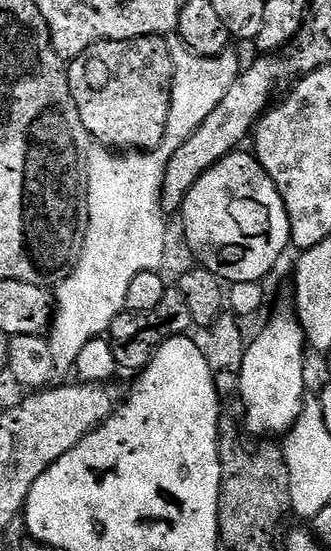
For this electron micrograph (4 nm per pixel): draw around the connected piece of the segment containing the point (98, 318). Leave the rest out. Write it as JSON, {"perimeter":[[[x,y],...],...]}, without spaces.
{"perimeter":[[[178,36],[170,39],[175,83],[171,89],[171,107],[169,108],[169,124],[165,128],[165,136],[157,148],[150,152],[112,152],[108,147],[98,144],[87,150],[87,199],[89,200],[89,228],[85,232],[83,255],[75,270],[64,281],[54,287],[53,301],[55,316],[49,331],[49,341],[53,348],[53,364],[56,371],[74,371],[77,356],[81,356],[81,348],[95,338],[104,337],[110,331],[115,317],[127,310],[125,295],[129,283],[137,277],[137,272],[162,271],[163,261],[167,258],[167,222],[161,204],[161,188],[165,180],[165,170],[169,168],[169,160],[177,152],[201,124],[205,124],[213,108],[225,100],[225,92],[233,88],[239,79],[241,65],[233,52],[217,55],[215,58],[202,58],[184,46]]]}

